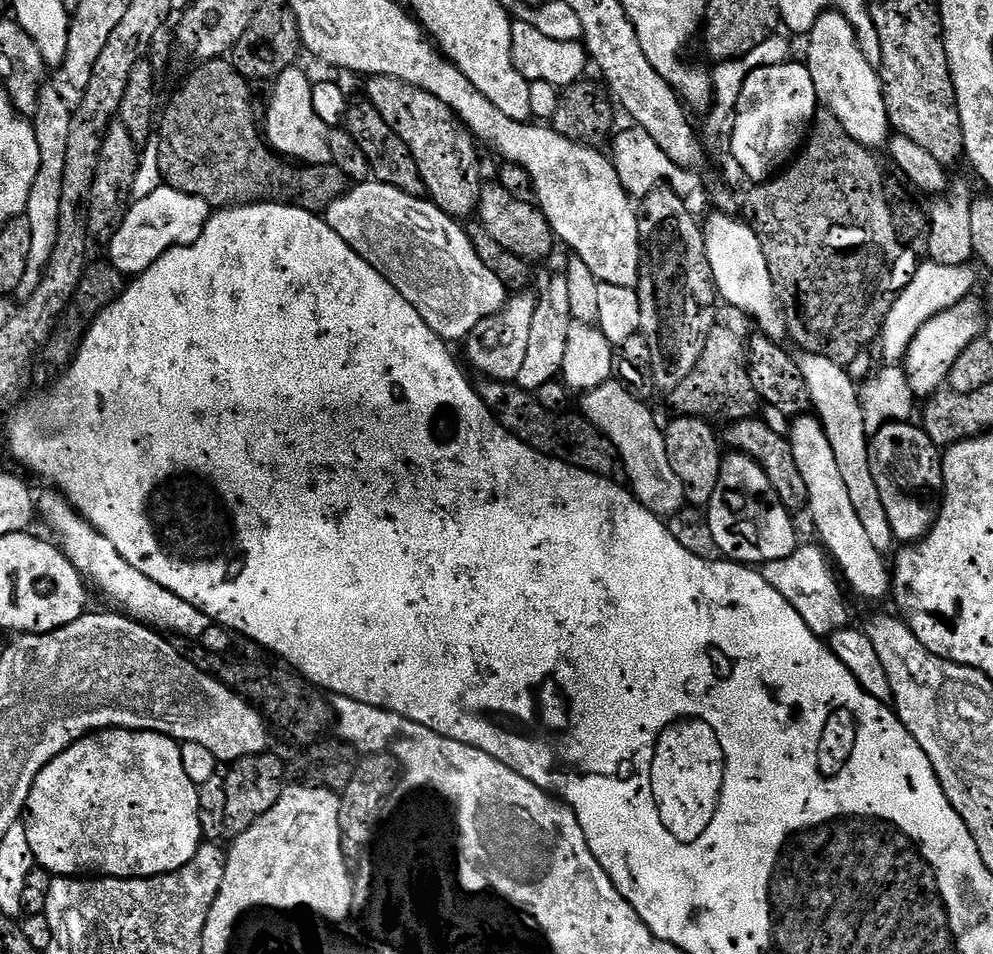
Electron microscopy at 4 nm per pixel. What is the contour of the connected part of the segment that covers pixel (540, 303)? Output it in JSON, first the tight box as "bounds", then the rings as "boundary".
{"bounds":[514,274,573,394],"boundary":[[[556,274],[544,289],[539,289],[536,297],[536,309],[530,326],[530,342],[526,349],[526,359],[524,359],[522,370],[518,370],[518,378],[514,382],[517,389],[524,391],[525,388],[528,394],[534,394],[542,386],[546,386],[546,382],[557,379],[563,373],[566,337],[570,334],[570,326],[573,323],[566,278],[563,274]]]}

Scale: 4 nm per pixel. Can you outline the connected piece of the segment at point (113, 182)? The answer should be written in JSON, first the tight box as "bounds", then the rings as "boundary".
{"bounds":[88,122,141,242],"boundary":[[[114,122],[108,127],[108,137],[104,140],[102,154],[98,162],[98,170],[94,178],[94,190],[90,194],[90,214],[88,215],[88,234],[93,241],[107,242],[122,226],[128,209],[132,207],[132,187],[135,175],[138,174],[141,153],[138,146],[130,138],[126,126]]]}

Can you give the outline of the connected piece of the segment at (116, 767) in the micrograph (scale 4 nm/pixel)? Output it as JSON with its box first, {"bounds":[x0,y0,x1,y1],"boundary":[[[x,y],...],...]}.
{"bounds":[22,728,202,880],"boundary":[[[105,728],[75,740],[66,751],[58,754],[38,774],[32,783],[28,795],[28,806],[22,823],[26,830],[26,839],[30,842],[32,859],[39,867],[51,872],[56,878],[80,878],[85,874],[99,874],[104,878],[131,880],[133,878],[147,878],[149,876],[164,876],[168,872],[177,872],[194,854],[202,843],[202,833],[198,822],[198,794],[197,784],[190,782],[186,770],[182,766],[182,750],[180,744],[171,736],[163,736],[161,732],[134,732],[130,728]]]}

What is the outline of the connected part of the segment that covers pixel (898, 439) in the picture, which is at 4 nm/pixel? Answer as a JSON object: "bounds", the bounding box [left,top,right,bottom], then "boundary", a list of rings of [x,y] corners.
{"bounds":[870,422,944,542],"boundary":[[[912,422],[886,423],[870,436],[870,470],[878,486],[878,495],[882,497],[882,506],[886,506],[886,518],[890,518],[892,535],[900,542],[915,542],[924,539],[932,528],[932,523],[940,515],[942,493],[944,491],[944,469],[938,455],[938,445],[924,433],[923,427],[916,428]]]}

